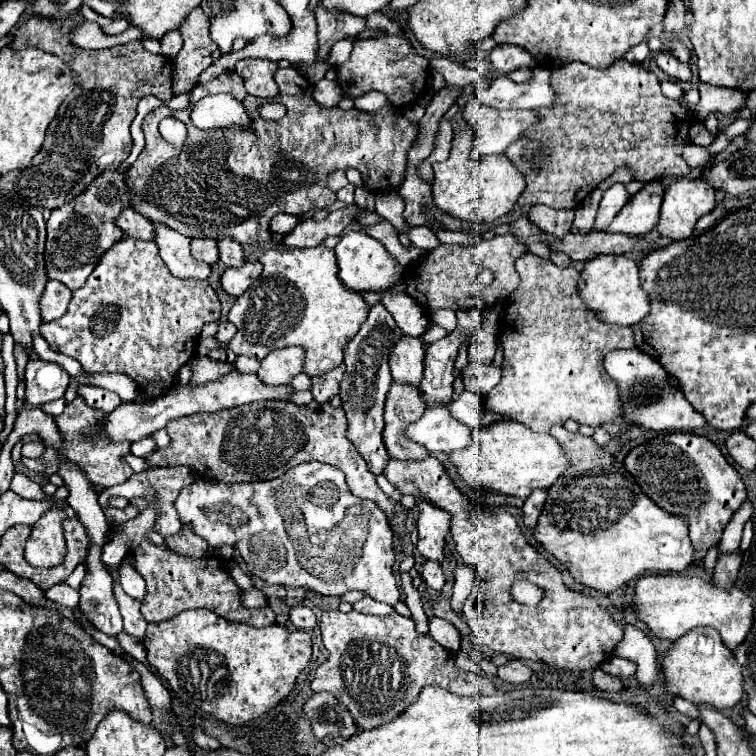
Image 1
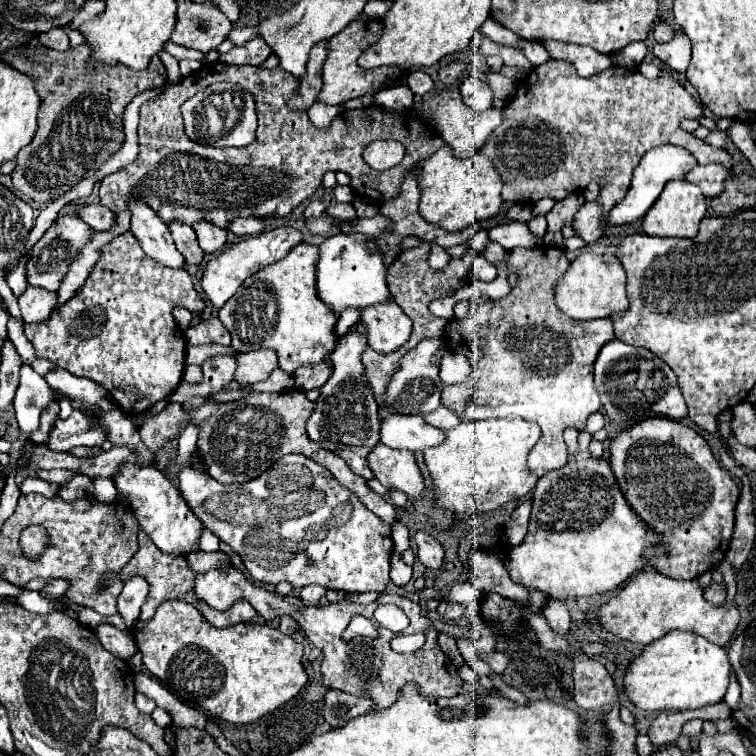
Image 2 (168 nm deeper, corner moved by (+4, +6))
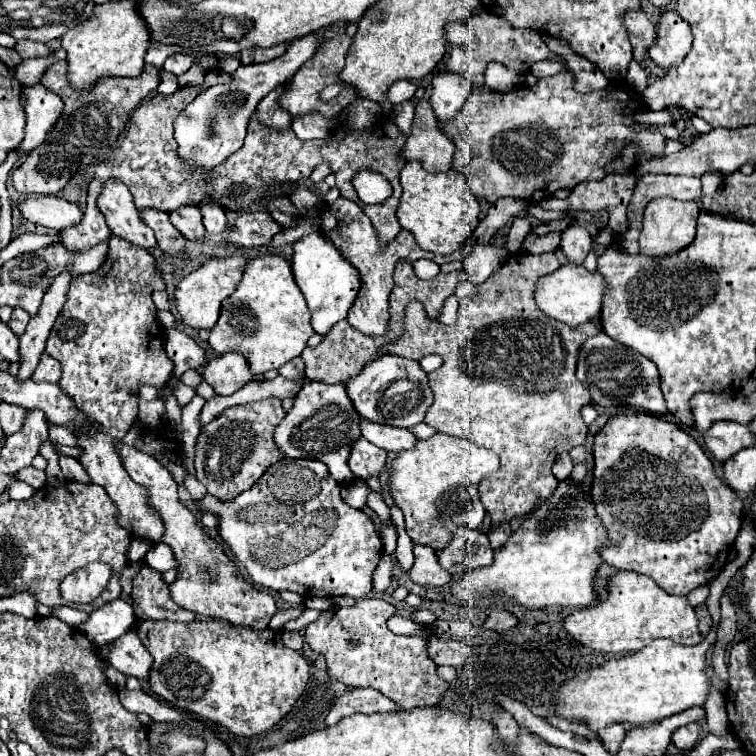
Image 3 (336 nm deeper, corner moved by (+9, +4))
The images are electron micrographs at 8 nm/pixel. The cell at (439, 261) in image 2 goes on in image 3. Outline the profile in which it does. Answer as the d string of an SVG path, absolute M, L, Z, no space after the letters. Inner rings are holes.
M417 260L413 264L413 270L415 270L415 276L421 278L421 280L431 280L439 274L439 266L431 260Z

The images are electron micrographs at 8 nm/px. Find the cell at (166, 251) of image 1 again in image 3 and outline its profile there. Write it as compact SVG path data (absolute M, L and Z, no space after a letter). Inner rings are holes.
M117 178L103 182L97 198L97 208L105 216L105 222L111 228L113 236L119 236L145 250L151 250L155 246L153 230L147 230L147 226L141 222L129 188Z

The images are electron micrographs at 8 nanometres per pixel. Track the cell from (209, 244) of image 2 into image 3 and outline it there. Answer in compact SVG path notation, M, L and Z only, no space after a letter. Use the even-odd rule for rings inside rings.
M181 206L179 210L173 210L169 214L169 220L187 240L197 242L207 234L207 230L201 224L201 214L197 206Z

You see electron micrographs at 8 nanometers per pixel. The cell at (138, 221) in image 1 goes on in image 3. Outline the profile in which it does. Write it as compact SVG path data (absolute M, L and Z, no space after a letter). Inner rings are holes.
M27 196L17 204L17 208L25 220L53 230L65 230L79 224L83 218L77 204L55 196Z

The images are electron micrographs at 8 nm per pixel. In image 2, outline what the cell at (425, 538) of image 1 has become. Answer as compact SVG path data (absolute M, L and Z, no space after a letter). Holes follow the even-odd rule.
M418 530L414 534L414 538L416 538L416 544L418 544L418 558L420 558L420 562L426 568L440 568L442 560L444 560L442 544L436 538L432 538L428 532L424 532L424 530Z

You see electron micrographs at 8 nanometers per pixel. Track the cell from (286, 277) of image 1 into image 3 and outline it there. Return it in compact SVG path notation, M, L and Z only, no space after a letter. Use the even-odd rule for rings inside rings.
M263 254L247 262L243 278L237 284L237 290L223 302L221 316L207 342L217 354L243 354L249 362L251 374L265 374L297 358L311 334L311 314L295 284L289 260Z

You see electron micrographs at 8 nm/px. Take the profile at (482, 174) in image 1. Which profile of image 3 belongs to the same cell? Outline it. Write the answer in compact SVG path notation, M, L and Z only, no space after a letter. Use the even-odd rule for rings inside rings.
M407 162L399 178L403 188L397 208L401 228L409 230L423 250L443 256L455 252L475 230L481 212L477 198L469 192L465 176L453 170L429 174L421 168L419 162Z

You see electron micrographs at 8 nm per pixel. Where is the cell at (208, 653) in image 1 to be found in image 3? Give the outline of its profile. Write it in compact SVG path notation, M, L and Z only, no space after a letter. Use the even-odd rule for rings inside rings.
M143 620L137 634L149 654L153 656L153 670L149 678L151 690L171 702L175 708L197 714L201 720L225 726L235 736L257 736L269 732L287 712L293 710L295 702L303 694L309 680L307 660L283 646L279 632L273 630L253 630L231 626L223 620L193 620L193 622L169 622L169 620Z

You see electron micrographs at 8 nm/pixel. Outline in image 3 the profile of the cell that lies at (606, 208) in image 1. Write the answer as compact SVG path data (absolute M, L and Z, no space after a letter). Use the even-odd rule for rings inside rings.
M571 224L569 228L565 228L565 232L561 232L559 248L563 250L565 258L575 266L583 264L587 252L591 250L591 244L593 238L589 236L589 232L577 224Z

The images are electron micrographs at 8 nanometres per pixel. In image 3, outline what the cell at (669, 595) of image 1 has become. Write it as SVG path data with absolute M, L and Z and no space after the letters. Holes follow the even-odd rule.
M617 572L609 576L607 598L591 608L569 614L563 622L563 630L575 642L591 650L613 654L637 652L657 638L669 638L683 646L695 646L703 640L697 630L695 610L689 606L687 598L659 590L649 576L641 576L637 572Z

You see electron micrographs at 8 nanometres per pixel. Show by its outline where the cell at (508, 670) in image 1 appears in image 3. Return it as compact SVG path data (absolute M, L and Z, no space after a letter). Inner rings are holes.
M429 638L427 652L435 664L445 664L445 666L461 666L471 656L471 650L463 642L447 638Z

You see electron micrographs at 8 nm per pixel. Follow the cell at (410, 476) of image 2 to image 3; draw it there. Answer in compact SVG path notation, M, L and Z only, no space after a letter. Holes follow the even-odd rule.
M359 438L359 442L355 442L355 446L351 448L351 458L347 460L347 464L351 466L351 472L355 472L357 478L367 480L369 476L381 474L385 460L387 460L385 450L373 446L365 438Z

